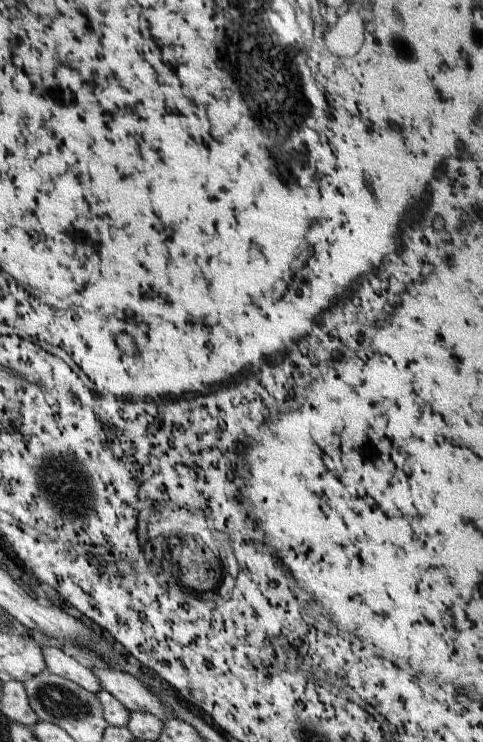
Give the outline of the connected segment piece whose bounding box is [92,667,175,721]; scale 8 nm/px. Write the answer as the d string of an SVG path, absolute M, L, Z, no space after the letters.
M94 667L92 672L100 687L111 693L128 711L151 713L162 721L175 718L175 714L159 702L137 672L130 674L108 667Z

